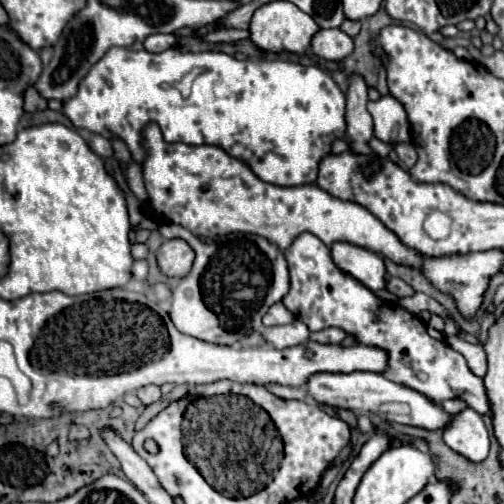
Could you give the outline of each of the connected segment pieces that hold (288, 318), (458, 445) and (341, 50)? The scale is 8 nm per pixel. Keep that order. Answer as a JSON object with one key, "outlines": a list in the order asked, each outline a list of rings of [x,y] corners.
{"outlines":[[[[273,304],[262,318],[263,326],[279,326],[279,324],[289,324],[293,322],[295,316],[281,304]]],[[[467,408],[453,416],[453,424],[443,432],[445,444],[469,462],[483,462],[489,454],[489,432],[481,416]]],[[[341,28],[319,30],[311,42],[311,52],[315,56],[325,60],[335,60],[335,62],[341,62],[343,58],[347,58],[353,52],[353,48],[355,48],[353,38],[347,36]]]]}

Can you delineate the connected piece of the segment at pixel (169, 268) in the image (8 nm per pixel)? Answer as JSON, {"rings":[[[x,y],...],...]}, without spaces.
{"rings":[[[183,238],[165,240],[157,252],[159,268],[169,278],[185,276],[193,266],[193,260],[195,260],[195,252]]]}

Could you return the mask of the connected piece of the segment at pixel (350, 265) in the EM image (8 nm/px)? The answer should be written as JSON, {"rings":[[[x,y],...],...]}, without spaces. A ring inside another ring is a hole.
{"rings":[[[335,242],[331,246],[331,258],[343,274],[355,278],[365,288],[385,288],[385,264],[377,252],[351,242]]]}

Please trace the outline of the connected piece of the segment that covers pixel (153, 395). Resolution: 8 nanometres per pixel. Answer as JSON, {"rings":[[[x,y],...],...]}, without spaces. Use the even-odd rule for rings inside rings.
{"rings":[[[145,386],[145,388],[139,388],[137,390],[137,396],[139,396],[139,400],[145,406],[149,406],[149,404],[161,400],[161,390],[159,390],[159,386]]]}

